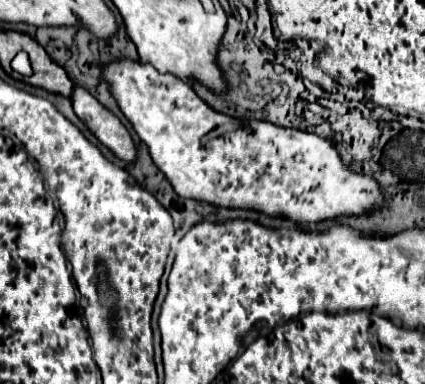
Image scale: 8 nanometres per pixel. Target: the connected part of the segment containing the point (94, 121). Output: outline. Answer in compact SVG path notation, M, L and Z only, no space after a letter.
M73 86L71 102L75 114L87 124L101 144L105 144L117 158L133 162L135 144L115 114L111 114L95 96L91 96L91 92L85 92L85 88Z

